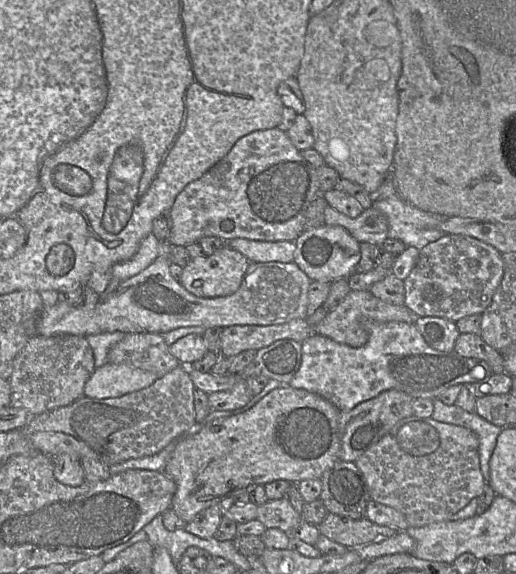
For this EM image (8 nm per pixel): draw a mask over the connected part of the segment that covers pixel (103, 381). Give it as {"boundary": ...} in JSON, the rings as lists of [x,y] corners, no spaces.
{"boundary":[[[106,362],[96,368],[86,381],[84,395],[97,399],[121,397],[146,388],[157,379],[151,372],[126,364]]]}

